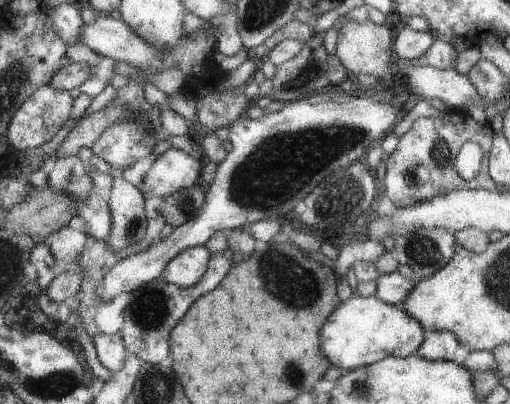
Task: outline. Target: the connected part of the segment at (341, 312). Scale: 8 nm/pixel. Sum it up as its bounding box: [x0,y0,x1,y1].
[322,272,423,370]

